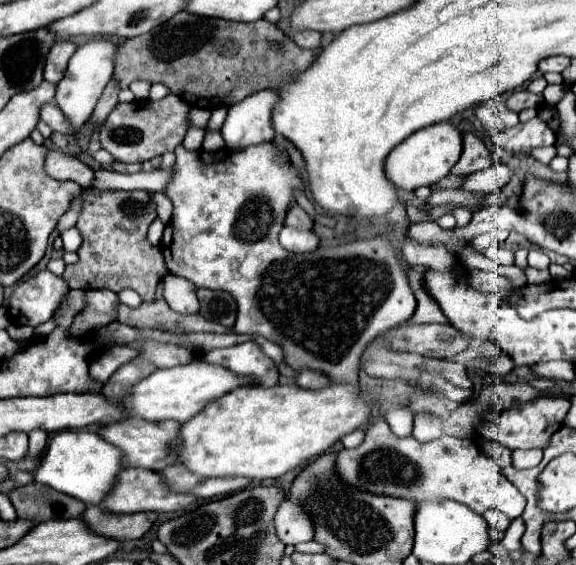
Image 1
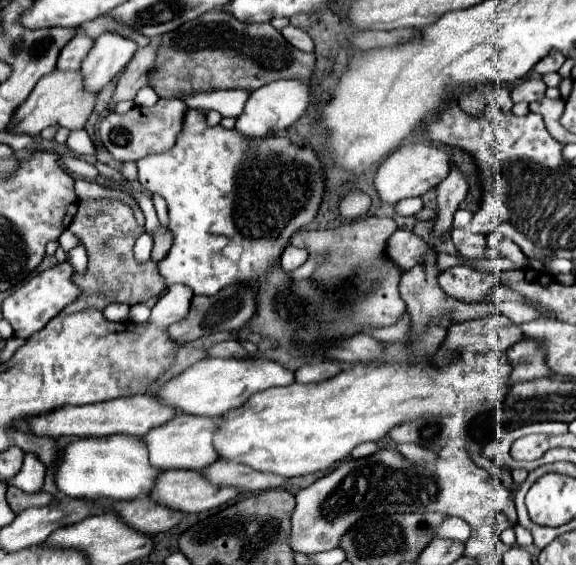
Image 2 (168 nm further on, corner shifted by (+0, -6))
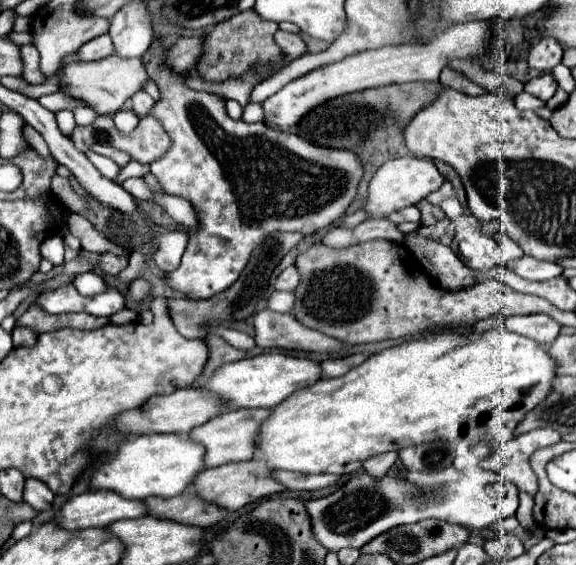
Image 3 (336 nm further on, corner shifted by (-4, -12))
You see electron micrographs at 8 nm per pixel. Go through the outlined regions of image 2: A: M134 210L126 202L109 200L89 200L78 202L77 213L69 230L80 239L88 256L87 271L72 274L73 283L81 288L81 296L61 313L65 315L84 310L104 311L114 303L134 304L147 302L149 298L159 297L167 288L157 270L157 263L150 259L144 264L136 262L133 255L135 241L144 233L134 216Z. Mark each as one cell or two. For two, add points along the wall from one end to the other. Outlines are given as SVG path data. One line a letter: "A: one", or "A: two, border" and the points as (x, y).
A: one

